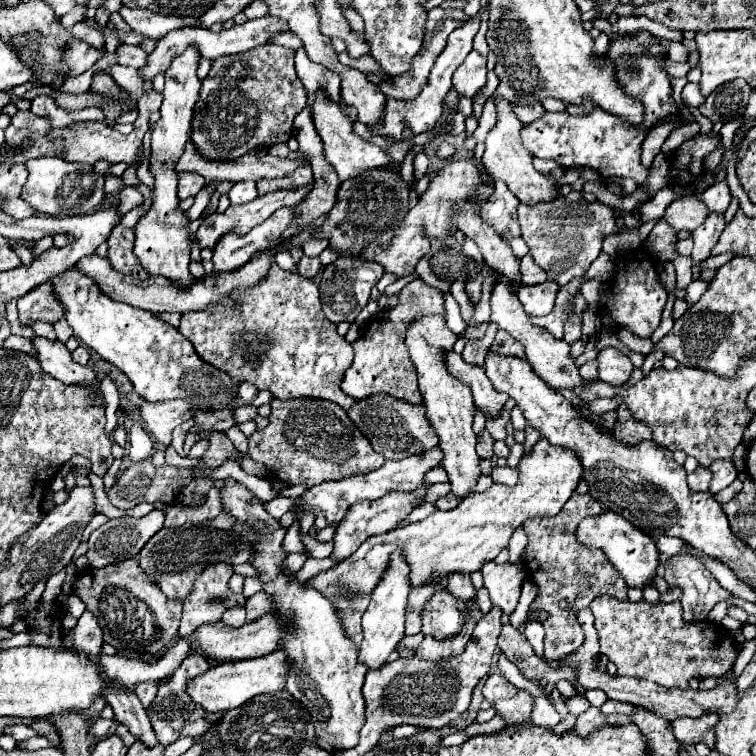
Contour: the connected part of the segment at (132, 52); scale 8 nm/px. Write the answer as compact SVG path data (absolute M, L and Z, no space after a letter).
M118 45L118 63L120 65L130 65L130 67L142 67L146 63L146 51L142 51L136 45Z

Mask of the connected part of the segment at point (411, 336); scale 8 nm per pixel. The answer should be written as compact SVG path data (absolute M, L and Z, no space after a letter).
M428 315L412 321L406 333L406 345L410 349L410 359L418 371L420 381L420 393L426 405L426 417L432 421L432 429L436 429L436 435L440 437L440 449L444 449L444 461L442 467L446 469L452 485L452 493L460 499L468 497L472 489L476 487L476 481L480 477L480 457L476 455L476 435L472 431L472 417L474 417L474 401L468 385L454 379L442 361L442 353L446 349L452 349L456 343L456 333L452 333L446 327L444 317L440 315Z

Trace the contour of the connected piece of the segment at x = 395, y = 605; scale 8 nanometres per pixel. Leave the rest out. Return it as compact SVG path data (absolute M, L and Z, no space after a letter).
M400 553L392 555L390 567L384 573L382 581L370 595L370 605L366 613L362 615L362 629L364 629L364 639L360 645L360 663L368 665L368 669L378 669L386 663L388 655L396 649L398 641L404 637L404 609L406 609L406 599L410 593L410 581L408 581L408 565L404 563Z

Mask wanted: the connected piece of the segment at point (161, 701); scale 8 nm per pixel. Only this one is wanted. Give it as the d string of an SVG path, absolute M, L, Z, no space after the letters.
M194 651L188 659L184 659L184 663L174 671L172 679L168 681L168 685L164 683L154 701L150 703L148 707L148 717L150 717L150 723L158 737L158 741L162 743L163 746L170 745L174 743L176 739L180 739L180 731L184 727L184 723L188 721L188 717L192 715L192 711L196 709L196 705L192 705L192 697L188 697L186 689L188 689L188 681L192 681L192 677L196 677L198 673L206 673L210 669L210 663L204 659L204 655L200 655L200 651Z

